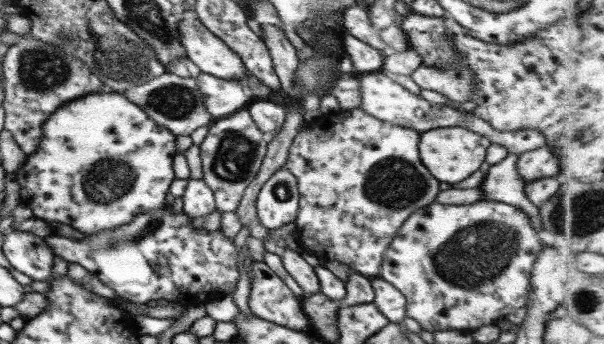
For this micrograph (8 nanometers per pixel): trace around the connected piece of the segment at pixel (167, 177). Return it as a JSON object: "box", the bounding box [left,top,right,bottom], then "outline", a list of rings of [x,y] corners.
{"box":[18,91,176,235],"outline":[[[99,91],[80,96],[62,104],[45,120],[38,150],[26,156],[18,172],[20,203],[29,207],[37,219],[63,223],[85,235],[113,230],[145,212],[166,207],[165,197],[175,178],[173,157],[176,150],[176,135],[149,118],[138,104],[122,93]]]}

